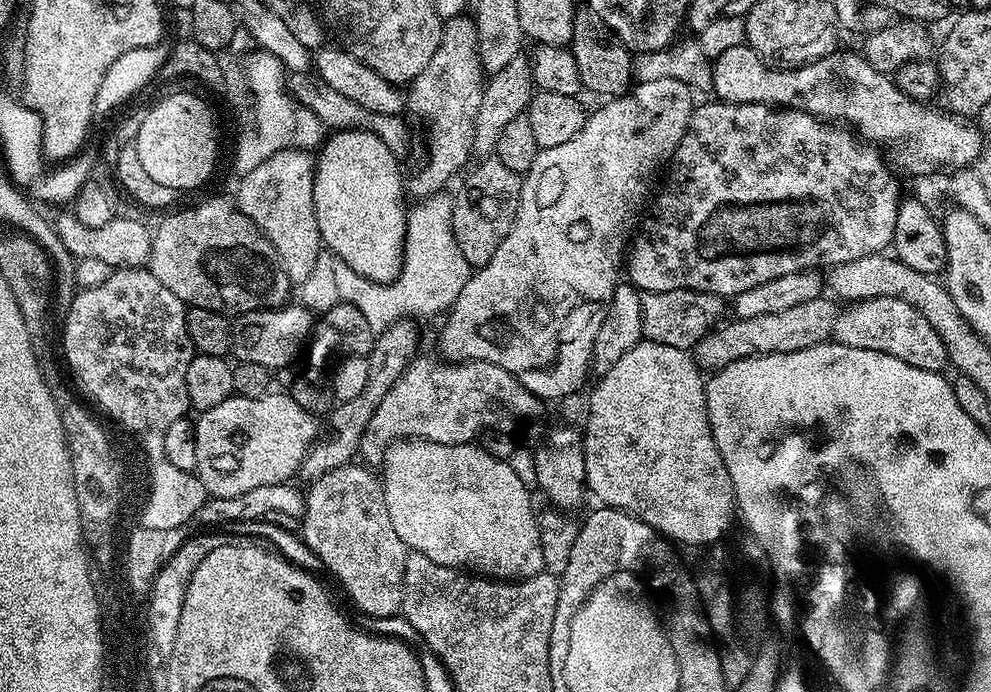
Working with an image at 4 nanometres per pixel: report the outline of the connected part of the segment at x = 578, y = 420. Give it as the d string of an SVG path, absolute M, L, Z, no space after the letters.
M583 391L565 396L559 403L563 426L552 429L544 442L534 453L536 476L540 492L553 503L555 509L573 511L586 494L585 454L582 431L586 426L589 414L590 398Z

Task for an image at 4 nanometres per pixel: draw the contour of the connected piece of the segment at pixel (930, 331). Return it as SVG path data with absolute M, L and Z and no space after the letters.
M872 297L857 300L841 307L836 313L831 339L842 346L854 346L858 350L878 350L890 354L890 358L902 358L918 370L940 372L949 363L943 340L930 322L914 306L896 298Z

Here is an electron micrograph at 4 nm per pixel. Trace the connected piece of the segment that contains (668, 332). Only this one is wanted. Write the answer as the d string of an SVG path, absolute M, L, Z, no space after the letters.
M666 290L665 292L645 292L641 295L641 330L643 339L663 346L695 349L704 335L721 323L720 315L726 312L726 300L712 292L698 290Z

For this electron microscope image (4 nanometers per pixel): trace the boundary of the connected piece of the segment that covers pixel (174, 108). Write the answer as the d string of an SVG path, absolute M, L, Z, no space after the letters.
M176 92L158 101L145 114L134 137L143 169L162 186L181 190L196 188L207 182L216 164L216 124L212 121L212 112L188 92Z

